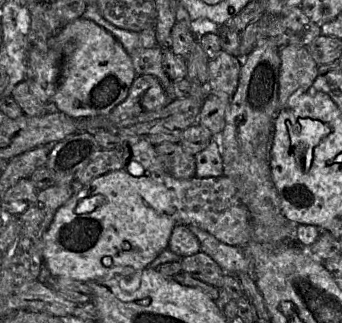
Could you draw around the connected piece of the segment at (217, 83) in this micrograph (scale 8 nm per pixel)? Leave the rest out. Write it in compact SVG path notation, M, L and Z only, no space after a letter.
M221 50L214 59L208 63L208 88L210 92L222 92L229 97L235 93L242 60L236 56Z

